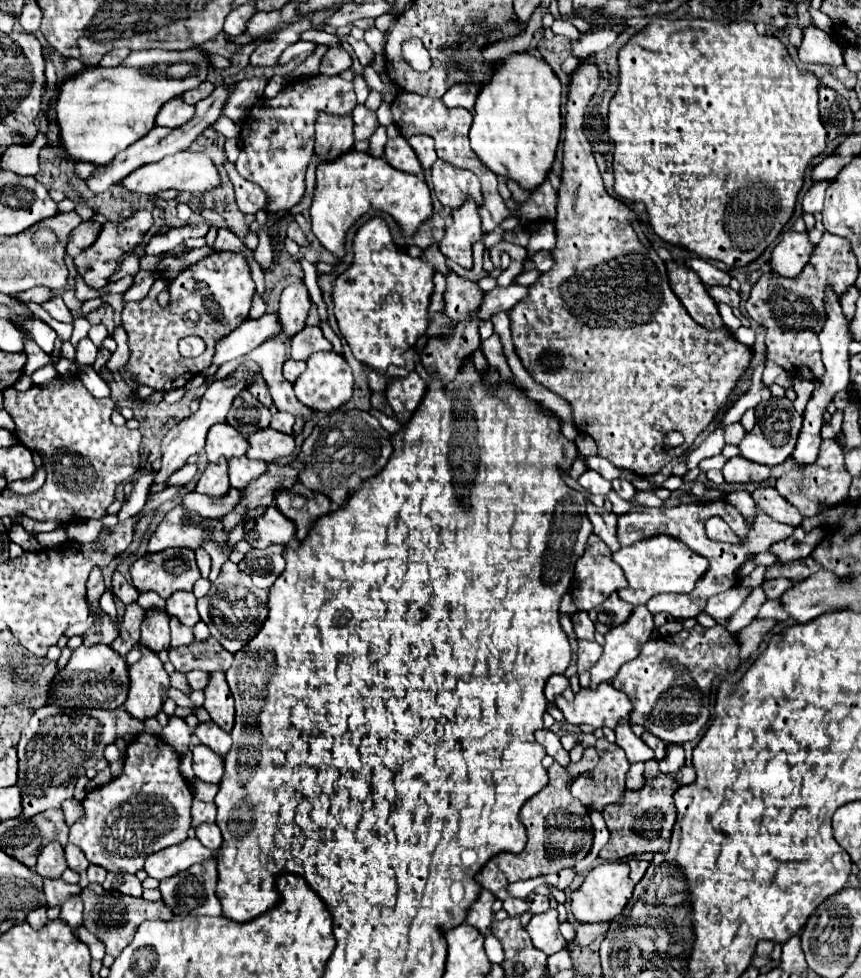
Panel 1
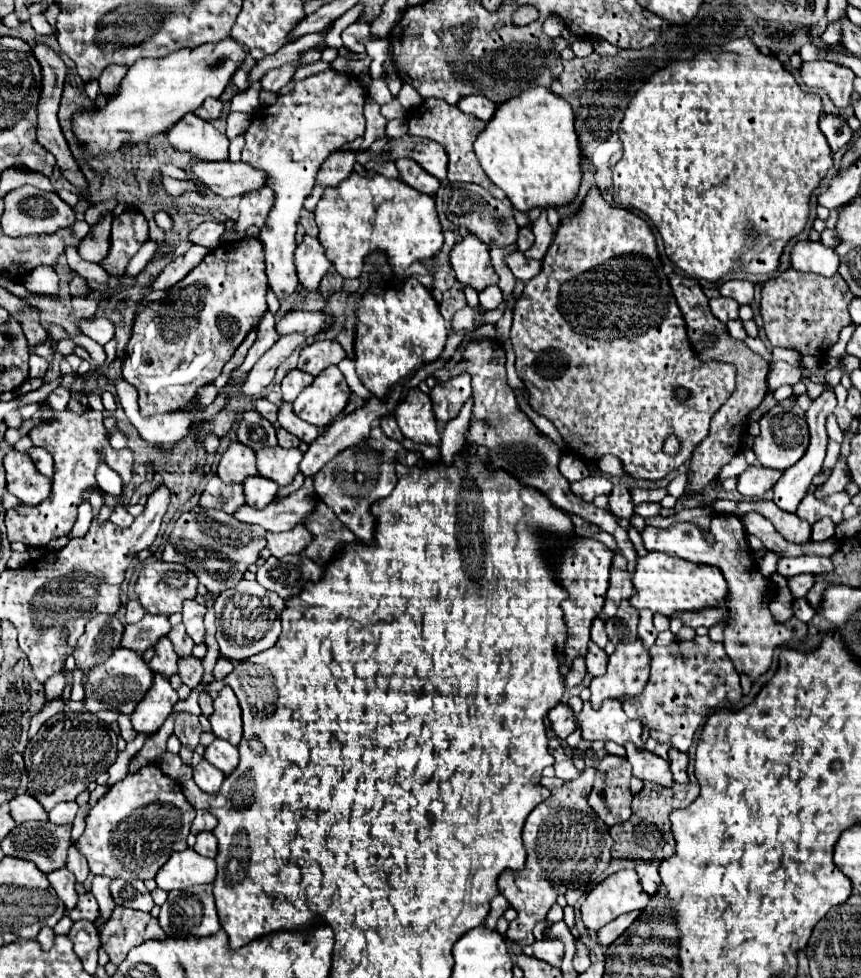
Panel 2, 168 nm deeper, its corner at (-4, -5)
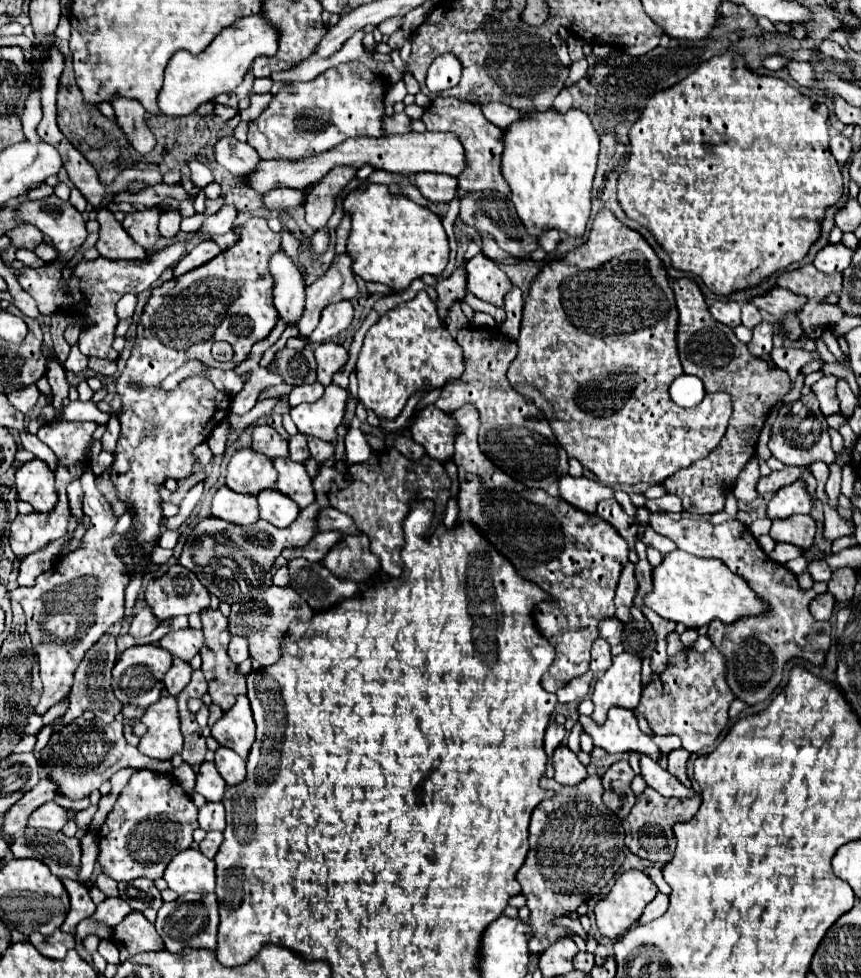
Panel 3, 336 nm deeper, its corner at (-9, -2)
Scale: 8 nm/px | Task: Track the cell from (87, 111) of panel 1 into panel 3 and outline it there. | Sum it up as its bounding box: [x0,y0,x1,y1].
[159,13,277,115]

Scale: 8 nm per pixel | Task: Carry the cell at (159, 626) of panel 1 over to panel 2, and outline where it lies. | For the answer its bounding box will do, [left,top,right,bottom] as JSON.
[150,636,178,678]

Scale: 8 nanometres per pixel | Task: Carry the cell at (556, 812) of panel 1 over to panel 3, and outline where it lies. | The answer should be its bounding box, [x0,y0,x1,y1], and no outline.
[517,775,625,955]

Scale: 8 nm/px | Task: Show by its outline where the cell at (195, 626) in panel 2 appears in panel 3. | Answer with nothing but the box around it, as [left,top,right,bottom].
[201,609,247,711]

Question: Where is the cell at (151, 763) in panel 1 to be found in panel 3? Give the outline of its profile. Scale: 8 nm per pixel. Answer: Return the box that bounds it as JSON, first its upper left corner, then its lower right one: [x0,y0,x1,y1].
[97,769,197,881]

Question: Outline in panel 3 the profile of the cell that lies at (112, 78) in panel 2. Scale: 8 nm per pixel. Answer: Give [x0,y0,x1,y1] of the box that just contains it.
[111,97,157,155]

